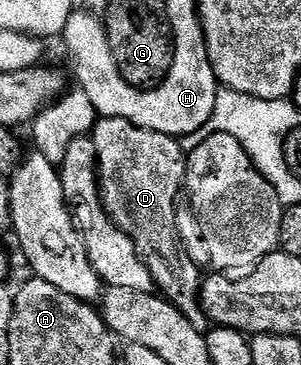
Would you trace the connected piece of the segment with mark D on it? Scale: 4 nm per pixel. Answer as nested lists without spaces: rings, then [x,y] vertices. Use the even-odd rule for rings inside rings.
[[[98,118],[91,137],[97,150],[97,178],[101,189],[101,204],[106,213],[113,224],[131,237],[135,249],[141,254],[141,260],[151,273],[156,290],[177,307],[193,327],[204,328],[207,320],[201,310],[203,274],[197,268],[196,261],[189,256],[189,251],[181,240],[181,227],[177,224],[177,194],[182,194],[185,185],[187,152],[174,136],[155,133],[122,119]]]

